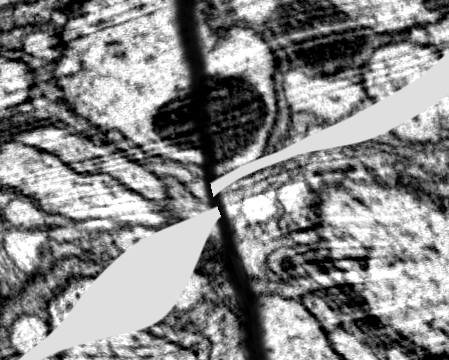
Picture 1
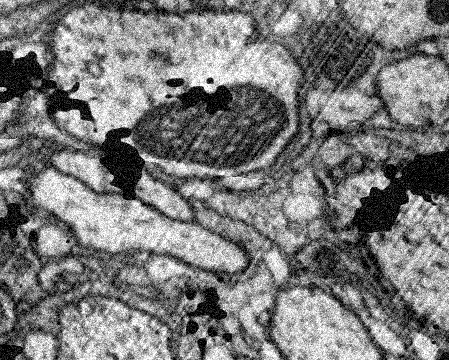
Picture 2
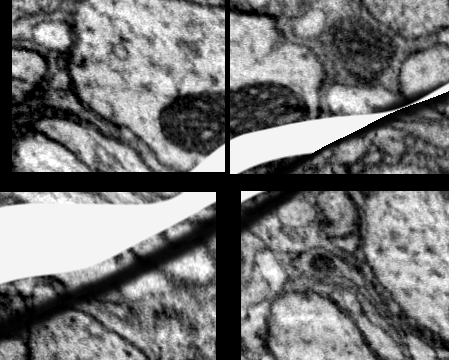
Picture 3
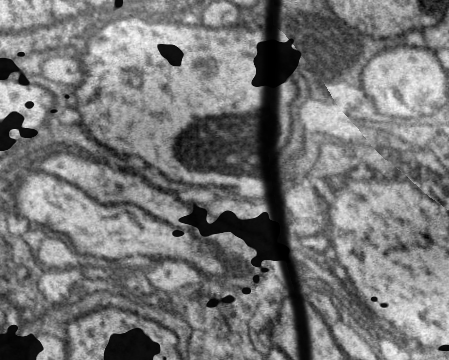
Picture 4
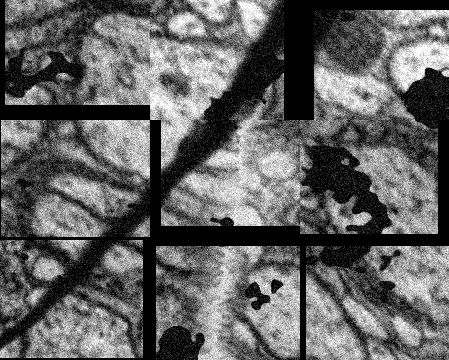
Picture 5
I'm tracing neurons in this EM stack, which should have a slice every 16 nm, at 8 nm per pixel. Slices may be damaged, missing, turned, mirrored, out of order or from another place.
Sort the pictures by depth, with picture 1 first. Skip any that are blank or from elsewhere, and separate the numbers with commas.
1, 4, 5, 3, 2

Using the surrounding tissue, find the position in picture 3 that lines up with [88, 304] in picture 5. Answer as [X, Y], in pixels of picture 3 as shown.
[101, 329]

